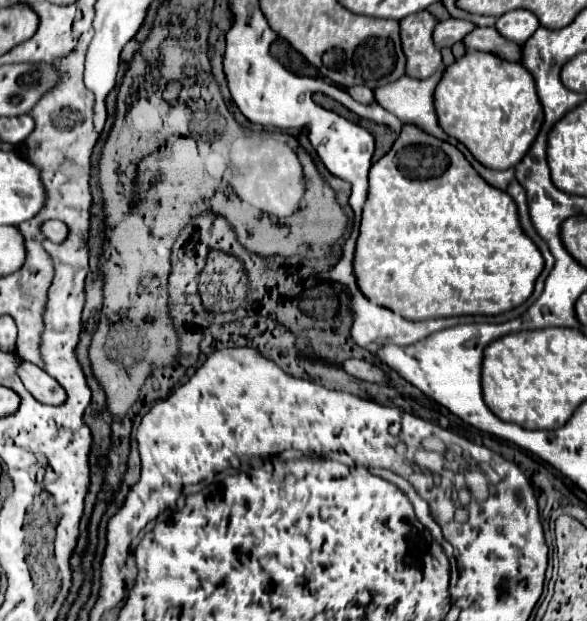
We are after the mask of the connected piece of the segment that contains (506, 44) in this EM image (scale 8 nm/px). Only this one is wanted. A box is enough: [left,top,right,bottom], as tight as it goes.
[465,27,523,61]

